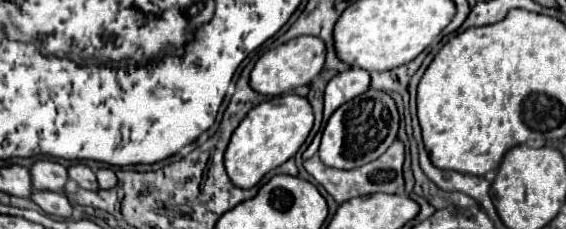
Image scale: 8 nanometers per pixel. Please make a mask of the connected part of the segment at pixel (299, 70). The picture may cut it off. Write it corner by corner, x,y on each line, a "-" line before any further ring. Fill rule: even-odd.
302,35
296,39
290,39
288,43
264,53
258,63
252,69
250,85
254,91
262,95
280,95
286,91
292,91
300,85
308,85
324,67
326,63
326,45
318,37

